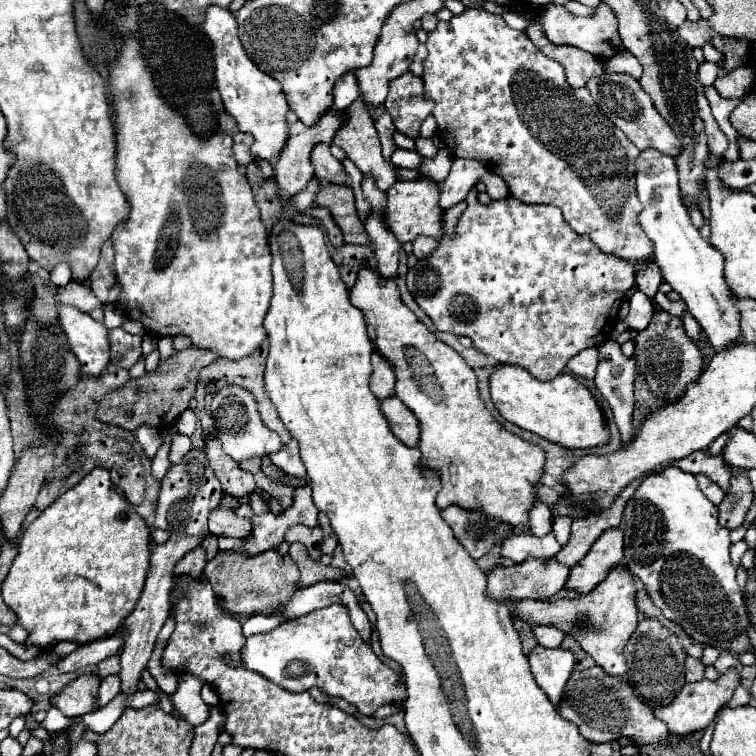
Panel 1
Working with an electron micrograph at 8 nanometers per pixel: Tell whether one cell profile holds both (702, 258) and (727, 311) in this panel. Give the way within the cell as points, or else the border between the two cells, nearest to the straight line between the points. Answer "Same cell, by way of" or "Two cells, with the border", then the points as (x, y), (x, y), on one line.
Same cell, by way of (714, 287)

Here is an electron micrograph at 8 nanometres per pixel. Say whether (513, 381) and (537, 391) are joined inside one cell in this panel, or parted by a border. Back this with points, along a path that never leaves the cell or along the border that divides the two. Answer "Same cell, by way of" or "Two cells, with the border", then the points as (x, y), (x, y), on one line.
Same cell, by way of (523, 390)

